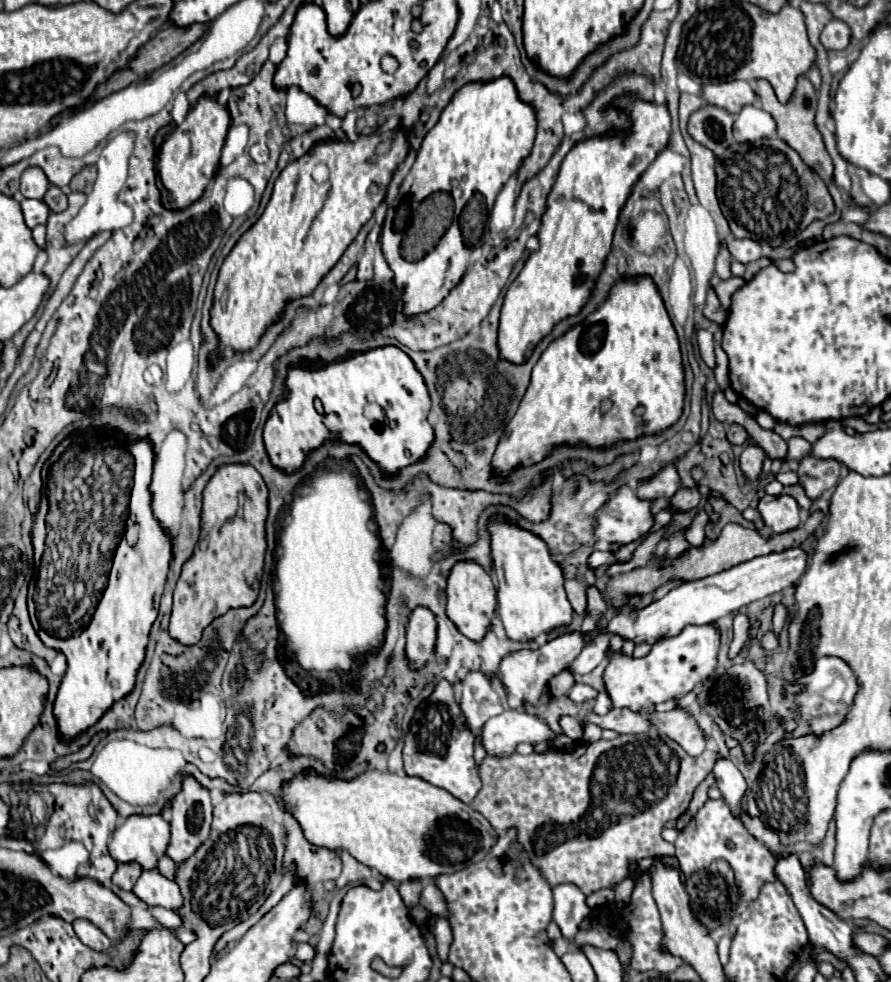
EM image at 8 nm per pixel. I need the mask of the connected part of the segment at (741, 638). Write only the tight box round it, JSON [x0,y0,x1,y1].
[730,612,750,658]

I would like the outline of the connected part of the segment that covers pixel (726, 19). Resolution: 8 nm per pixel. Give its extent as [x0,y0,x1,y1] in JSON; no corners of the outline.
[676,2,816,104]

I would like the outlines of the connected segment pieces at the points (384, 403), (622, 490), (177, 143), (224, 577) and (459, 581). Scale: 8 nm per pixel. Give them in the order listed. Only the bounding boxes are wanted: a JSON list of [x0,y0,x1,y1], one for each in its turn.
[[264,346,432,474],[596,484,654,546],[158,96,230,208],[170,464,268,644],[446,560,496,640]]

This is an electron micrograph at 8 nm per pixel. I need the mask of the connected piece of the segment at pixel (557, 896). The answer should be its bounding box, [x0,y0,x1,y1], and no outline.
[552,884,594,940]

